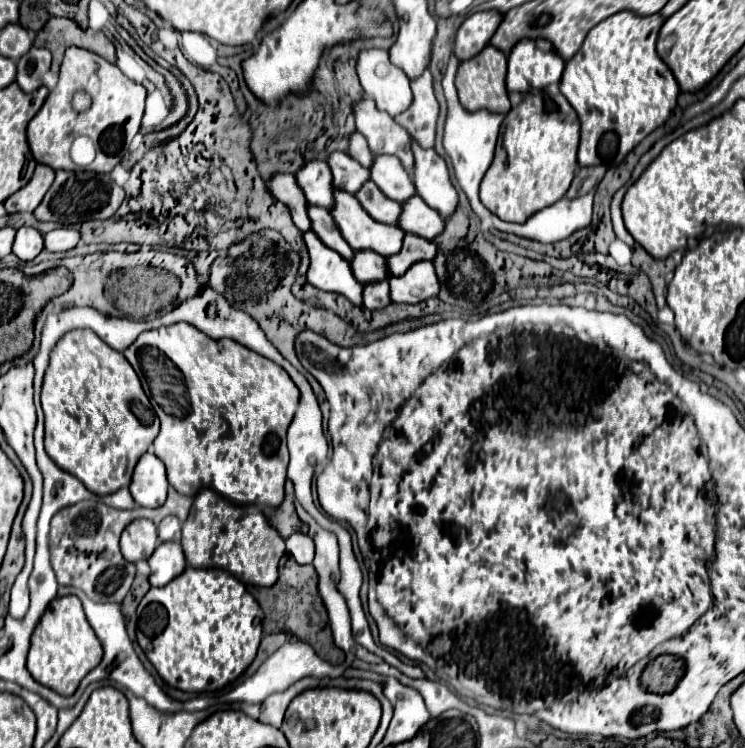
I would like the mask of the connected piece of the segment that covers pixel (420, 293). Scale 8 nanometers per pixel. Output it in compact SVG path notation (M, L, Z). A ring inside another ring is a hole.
M418 262L414 264L404 276L392 276L390 284L390 298L398 304L418 304L422 300L434 298L440 292L438 276L434 272L432 262Z

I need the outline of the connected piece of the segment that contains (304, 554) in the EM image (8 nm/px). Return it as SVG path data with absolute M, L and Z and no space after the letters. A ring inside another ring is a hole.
M300 532L292 534L286 540L286 548L296 558L298 564L312 564L312 560L314 560L314 542L308 534L300 534Z

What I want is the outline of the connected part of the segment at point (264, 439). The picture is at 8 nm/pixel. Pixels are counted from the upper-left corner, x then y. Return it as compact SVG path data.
M178 322L174 326L162 326L158 330L146 330L142 332L136 342L132 346L128 346L124 350L126 360L132 364L132 368L136 370L136 374L142 380L144 392L152 404L152 408L156 410L158 418L160 418L160 434L154 440L154 454L166 464L166 472L168 472L168 482L186 496L194 496L200 488L214 488L218 494L222 494L224 498L230 498L238 504L266 504L266 506L280 506L280 502L284 500L284 482L286 482L286 466L288 466L288 448L286 448L286 430L294 418L296 406L298 406L298 398L300 392L296 388L296 384L290 380L290 376L286 374L284 368L280 368L278 364L262 358L260 354L252 352L250 348L234 342L234 340L214 340L210 336L206 336L204 332L200 332L198 328L194 328L192 324L186 322Z

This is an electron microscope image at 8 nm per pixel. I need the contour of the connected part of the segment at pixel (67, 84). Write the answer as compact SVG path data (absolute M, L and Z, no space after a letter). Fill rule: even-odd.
M70 46L60 68L58 86L48 94L44 106L28 124L28 142L34 160L38 164L48 164L54 170L80 170L70 158L70 146L76 136L88 136L96 142L96 172L112 172L140 132L144 100L146 88L124 76L116 64L110 64L84 48ZM76 92L86 92L90 96L92 104L88 110L76 112L72 108L72 96Z

